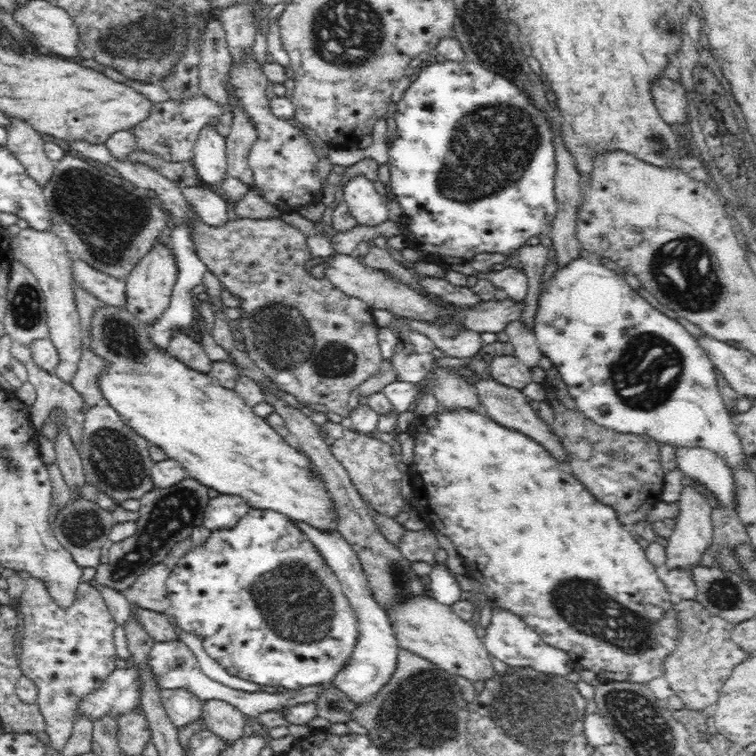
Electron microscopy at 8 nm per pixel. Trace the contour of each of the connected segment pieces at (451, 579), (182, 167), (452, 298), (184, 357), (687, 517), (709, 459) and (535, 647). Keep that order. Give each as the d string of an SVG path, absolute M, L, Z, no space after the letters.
M444 563L442 565L436 564L436 567L426 578L426 582L428 596L434 598L439 604L452 606L460 601L462 594L460 584Z
M135 150L128 155L127 160L148 165L156 172L162 173L162 176L174 182L181 189L196 186L201 182L195 166L190 163L190 159L171 163L164 160L160 155Z
M417 274L414 277L426 294L437 296L452 305L472 307L482 301L471 288L456 286L445 278Z
M172 330L172 338L168 342L168 354L186 363L186 366L209 374L211 360L207 358L201 344L194 341L183 330Z
M686 486L682 490L680 499L676 502L679 507L678 515L674 516L675 528L668 538L666 551L666 562L664 564L669 570L687 568L698 565L703 553L710 548L713 542L713 523L711 520L712 508L704 494L696 492L692 486Z
M675 446L674 454L676 458L676 470L679 470L683 478L694 481L694 483L701 484L707 491L712 493L718 501L718 508L727 508L734 506L734 472L732 468L726 465L726 461L719 458L715 452L707 450L707 448L694 447L694 446Z
M492 606L491 623L485 629L486 635L483 638L484 646L489 654L506 662L509 666L531 666L544 674L555 674L556 676L573 677L573 669L568 663L572 658L569 653L546 644L522 619L502 609Z

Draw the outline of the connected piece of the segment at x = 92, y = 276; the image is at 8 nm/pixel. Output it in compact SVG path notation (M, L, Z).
M82 260L72 264L74 280L102 303L114 307L126 306L125 281L108 276Z

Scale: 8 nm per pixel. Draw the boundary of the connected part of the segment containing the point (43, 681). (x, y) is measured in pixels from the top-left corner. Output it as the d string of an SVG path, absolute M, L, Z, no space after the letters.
M29 577L23 582L24 594L18 608L22 613L24 632L22 640L17 641L20 648L17 659L23 675L33 680L37 687L36 705L44 717L44 730L50 746L62 755L81 702L114 672L116 658L119 658L114 647L114 630L118 624L110 615L98 587L91 582L80 584L77 599L68 608L59 608L55 604L40 579Z

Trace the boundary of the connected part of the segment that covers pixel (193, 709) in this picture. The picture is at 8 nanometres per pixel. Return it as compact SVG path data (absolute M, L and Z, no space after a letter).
M185 688L162 689L161 701L167 716L177 728L190 724L201 716L203 704L206 702Z

